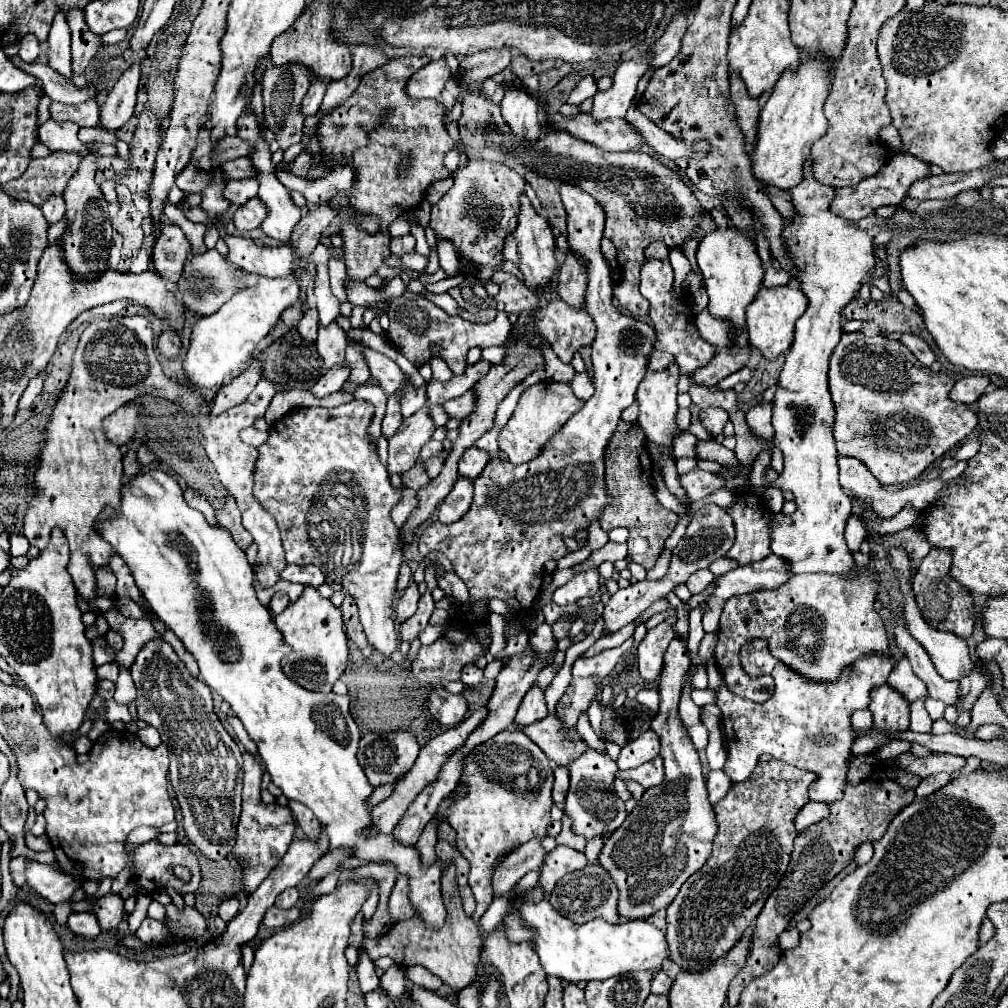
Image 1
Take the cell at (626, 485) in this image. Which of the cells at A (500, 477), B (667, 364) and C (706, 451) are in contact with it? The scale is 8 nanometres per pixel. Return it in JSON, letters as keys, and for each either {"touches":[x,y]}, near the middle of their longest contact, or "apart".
{"A":{"touches":[603,472]},"B":{"touches":[642,429]},"C":"apart"}

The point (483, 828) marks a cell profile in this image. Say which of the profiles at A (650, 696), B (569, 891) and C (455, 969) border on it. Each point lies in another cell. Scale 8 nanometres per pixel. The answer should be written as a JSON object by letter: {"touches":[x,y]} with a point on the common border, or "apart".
{"A":"apart","B":"apart","C":{"touches":[474,922]}}

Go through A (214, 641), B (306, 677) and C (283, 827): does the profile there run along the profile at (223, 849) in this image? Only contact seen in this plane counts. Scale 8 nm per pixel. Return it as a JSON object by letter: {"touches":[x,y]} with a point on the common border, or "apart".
{"A":{"touches":[205,684]},"B":"apart","C":{"touches":[241,802]}}

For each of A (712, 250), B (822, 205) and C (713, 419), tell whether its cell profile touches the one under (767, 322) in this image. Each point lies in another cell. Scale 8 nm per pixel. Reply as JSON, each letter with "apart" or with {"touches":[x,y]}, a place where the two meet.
{"A":{"touches":[746,309]},"B":{"touches":[799,316]},"C":"apart"}

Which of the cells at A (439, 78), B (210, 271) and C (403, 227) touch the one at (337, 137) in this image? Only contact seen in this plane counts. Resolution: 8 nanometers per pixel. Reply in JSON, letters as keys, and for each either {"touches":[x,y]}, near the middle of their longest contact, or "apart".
{"A":{"touches":[410,78]},"B":"apart","C":{"touches":[391,222]}}

